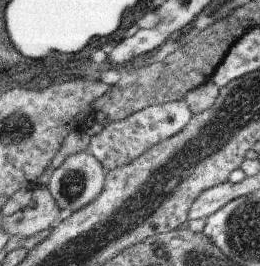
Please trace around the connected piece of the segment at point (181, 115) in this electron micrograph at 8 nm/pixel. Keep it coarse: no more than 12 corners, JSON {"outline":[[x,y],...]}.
{"outline":[[186,99],[151,106],[90,136],[111,171],[181,133]]}

